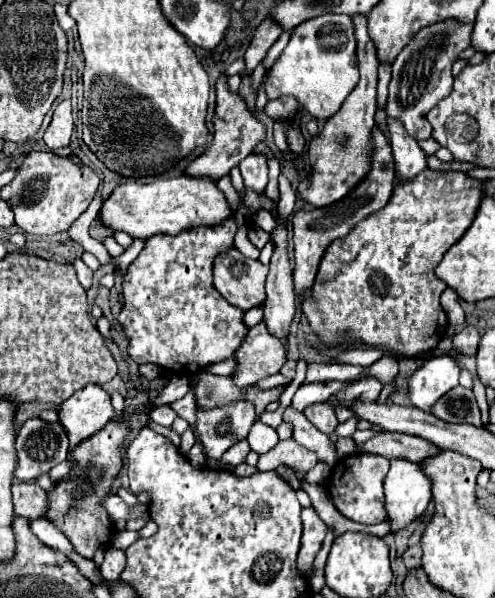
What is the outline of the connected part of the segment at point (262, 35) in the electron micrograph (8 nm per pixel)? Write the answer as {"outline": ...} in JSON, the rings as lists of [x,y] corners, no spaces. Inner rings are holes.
{"outline":[[[271,19],[261,21],[261,25],[255,29],[255,35],[253,35],[253,39],[251,39],[251,43],[245,51],[245,57],[243,57],[245,59],[245,69],[239,73],[241,77],[247,77],[255,71],[255,67],[265,59],[267,51],[279,39],[281,33],[283,31],[275,21],[271,21]]]}

